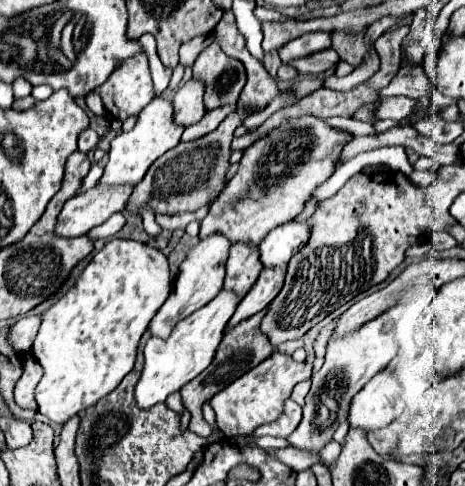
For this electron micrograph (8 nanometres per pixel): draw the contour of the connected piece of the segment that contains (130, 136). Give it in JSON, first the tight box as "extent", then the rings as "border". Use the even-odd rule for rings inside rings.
{"extent":[99,98,183,186],"border":[[[153,98],[145,110],[141,110],[137,124],[131,132],[121,132],[111,140],[109,160],[105,164],[105,172],[99,180],[99,184],[105,186],[135,186],[143,180],[143,174],[149,170],[149,166],[163,156],[167,150],[171,150],[175,144],[179,144],[183,134],[183,128],[173,124],[173,106],[167,98]]]}

